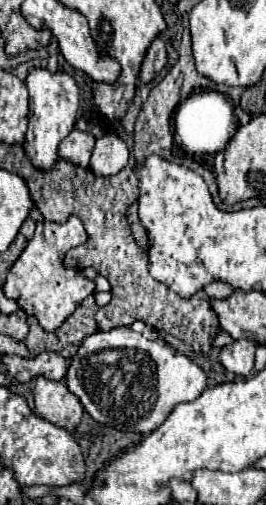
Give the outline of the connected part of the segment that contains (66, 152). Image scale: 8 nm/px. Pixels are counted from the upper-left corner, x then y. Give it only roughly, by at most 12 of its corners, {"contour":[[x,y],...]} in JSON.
{"contour":[[74,128],[60,144],[60,158],[88,168],[94,136]]}

